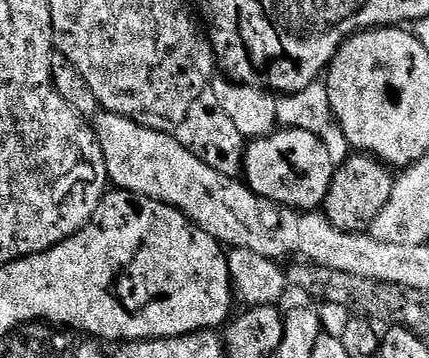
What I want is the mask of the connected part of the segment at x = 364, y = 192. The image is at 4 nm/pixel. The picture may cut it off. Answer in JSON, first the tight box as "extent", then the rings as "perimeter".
{"extent":[322,155,394,233],"perimeter":[[[352,155],[341,162],[332,174],[332,182],[322,206],[329,223],[342,232],[362,233],[371,230],[374,219],[390,199],[394,173],[383,161],[371,155]]]}

